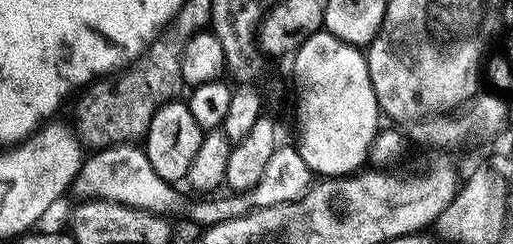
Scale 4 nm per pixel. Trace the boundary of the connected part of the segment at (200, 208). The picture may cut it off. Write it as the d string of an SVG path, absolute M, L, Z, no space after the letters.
M280 144L267 161L256 188L234 192L231 194L218 194L204 196L196 202L191 201L186 208L186 216L198 223L201 228L226 223L228 220L238 219L249 214L252 209L270 207L276 204L295 202L300 196L306 194L314 180L314 173L308 169L304 158L298 153L297 147L290 144Z

